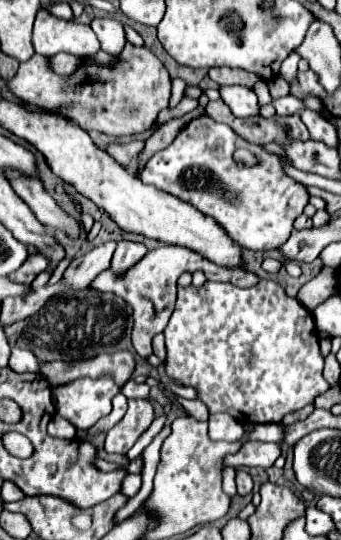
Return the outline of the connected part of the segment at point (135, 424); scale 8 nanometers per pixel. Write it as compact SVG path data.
M128 399L126 415L106 435L104 443L106 453L120 453L120 455L128 453L130 447L150 427L152 421L154 421L154 407L150 399Z

